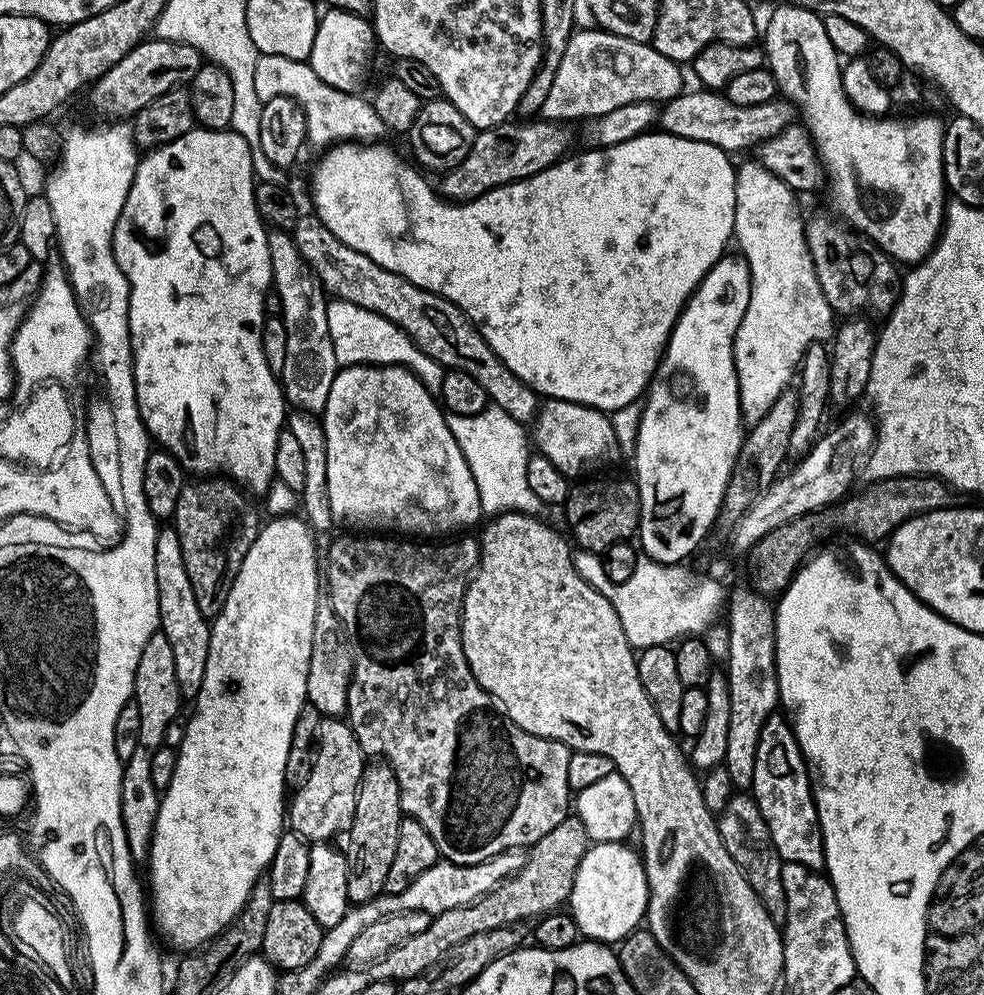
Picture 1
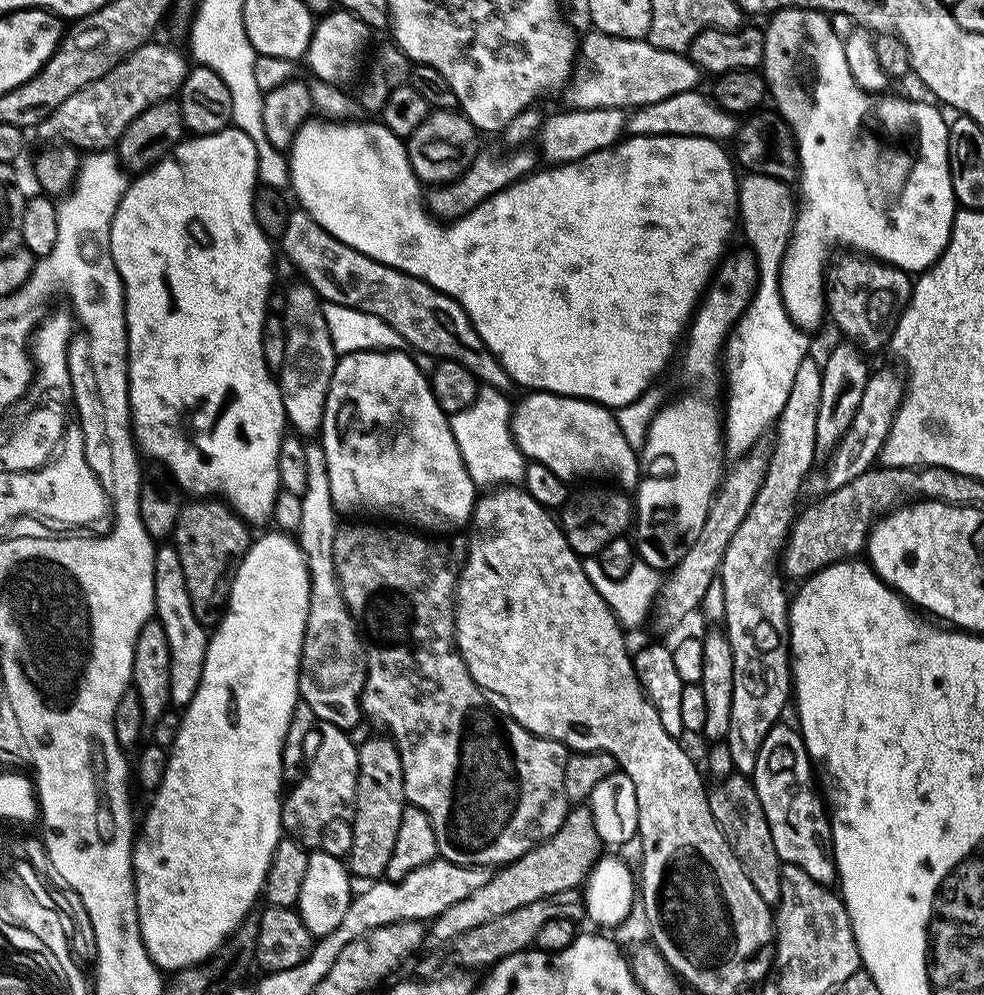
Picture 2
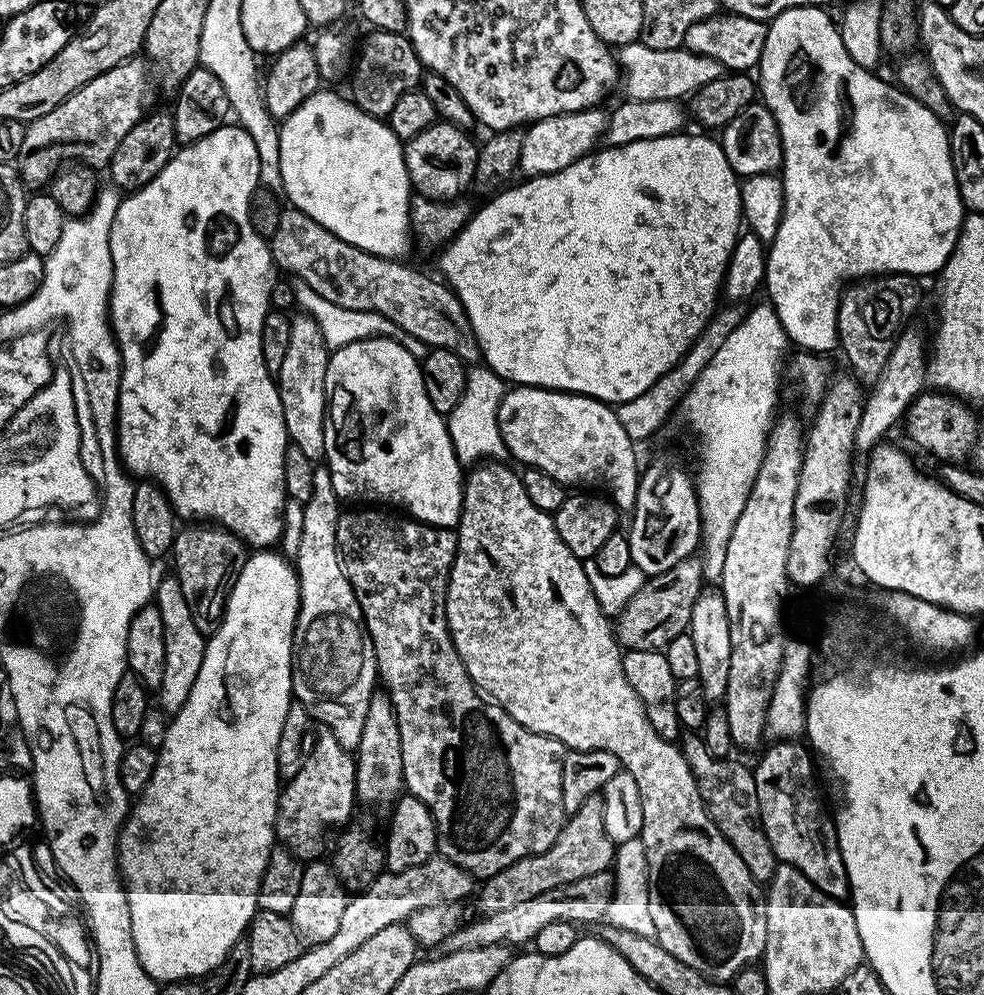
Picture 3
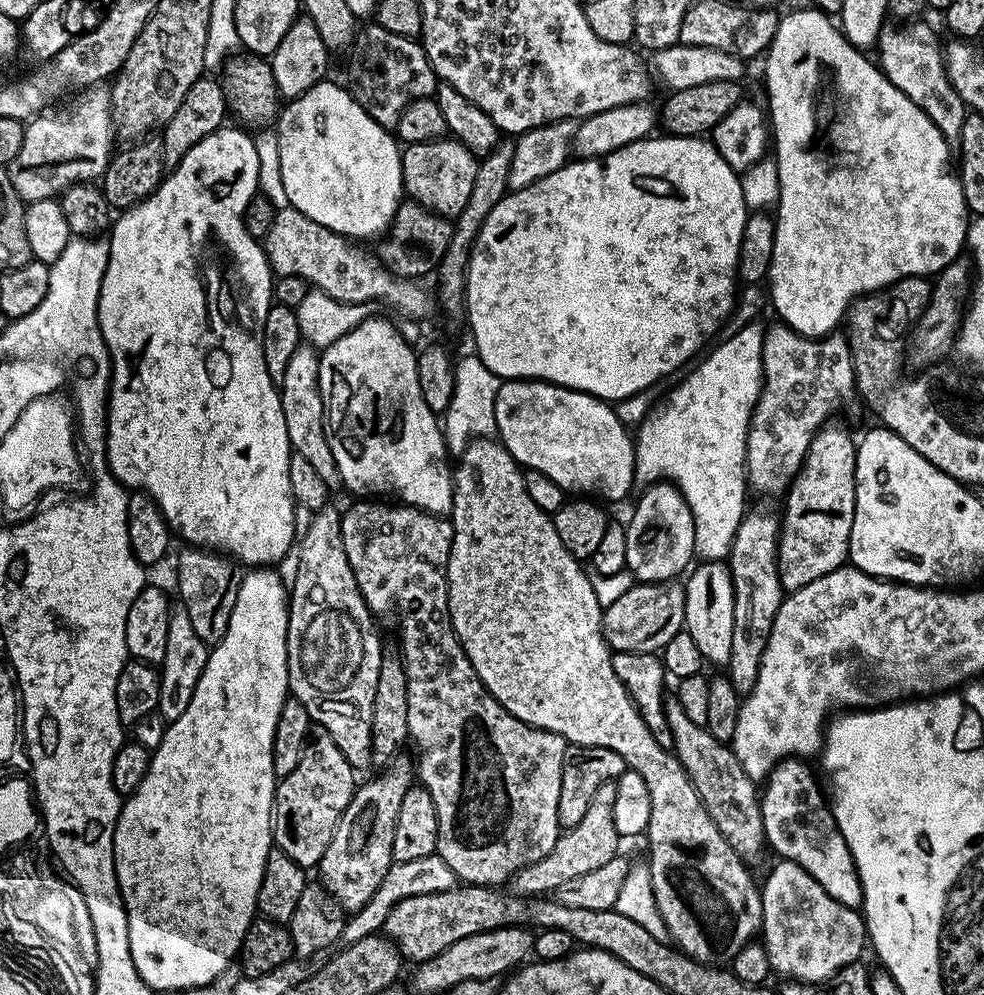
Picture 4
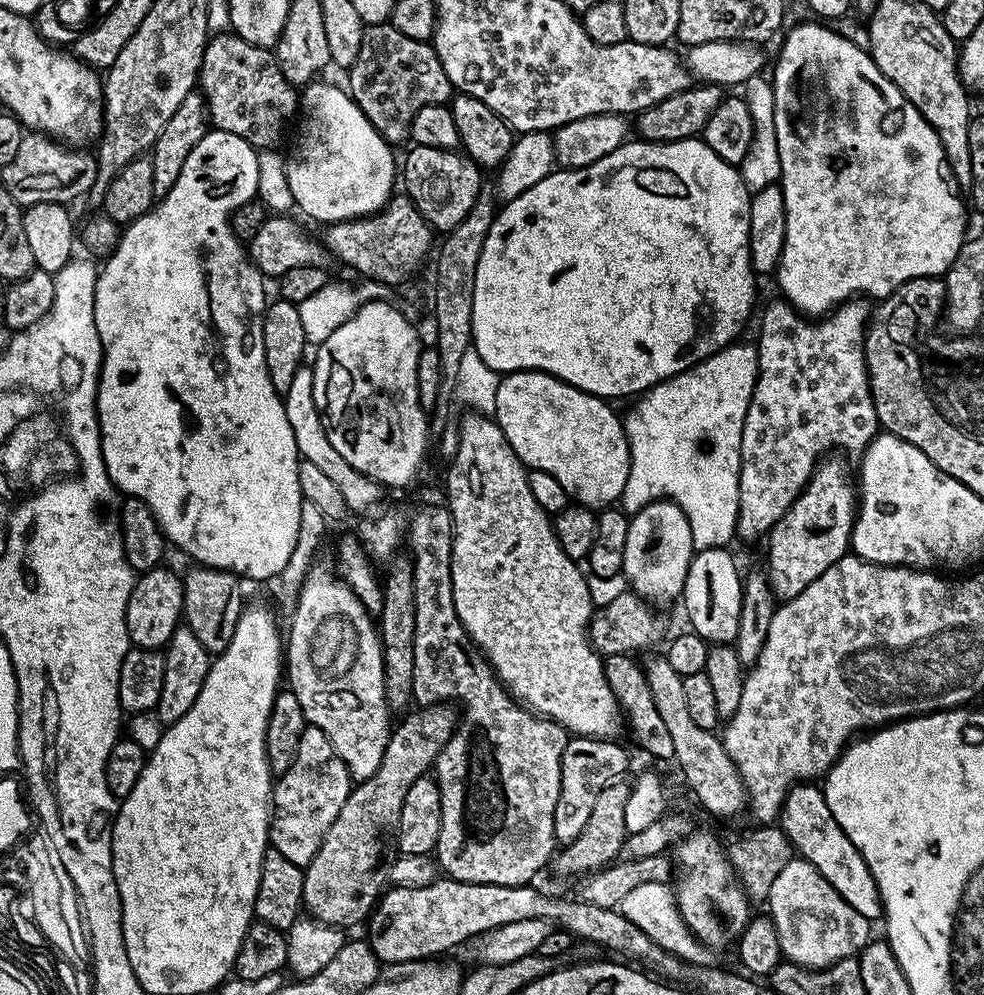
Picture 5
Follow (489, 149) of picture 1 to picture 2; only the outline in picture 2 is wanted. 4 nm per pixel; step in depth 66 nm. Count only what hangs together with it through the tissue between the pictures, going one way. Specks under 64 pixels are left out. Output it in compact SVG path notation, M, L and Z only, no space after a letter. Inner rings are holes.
M531 147L508 148L503 151L477 151L468 169L457 180L429 187L426 192L426 207L430 215L435 216L441 222L451 222L462 218L466 214L470 214L470 210L482 206L482 202L486 202L495 192L501 192L503 188L509 188L517 180L523 180L525 176L531 176L533 172L537 171L538 156Z

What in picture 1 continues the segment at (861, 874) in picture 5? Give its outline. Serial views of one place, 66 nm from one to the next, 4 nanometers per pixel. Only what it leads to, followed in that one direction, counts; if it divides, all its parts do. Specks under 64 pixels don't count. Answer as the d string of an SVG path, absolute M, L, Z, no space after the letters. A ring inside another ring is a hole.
M774 714L766 718L758 742L758 756L754 758L754 782L750 795L756 801L758 810L762 810L762 818L766 818L770 838L774 838L774 846L778 850L781 861L820 870L824 868L824 839L820 833L816 800L812 796L813 787L808 774L808 766L804 763L804 755L798 746L796 735L792 733L792 726L787 715Z

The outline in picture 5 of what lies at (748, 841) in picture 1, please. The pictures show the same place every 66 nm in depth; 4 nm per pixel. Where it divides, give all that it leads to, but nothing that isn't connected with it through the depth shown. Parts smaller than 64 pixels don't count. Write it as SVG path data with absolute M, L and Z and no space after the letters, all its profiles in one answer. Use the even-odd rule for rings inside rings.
M660 654L653 658L649 664L643 665L644 676L648 680L650 690L654 694L654 706L658 706L658 715L670 733L674 746L672 760L680 767L684 780L688 783L690 791L696 795L696 800L712 816L721 816L728 820L746 808L746 793L744 783L740 777L740 769L730 758L724 748L724 741L713 730L702 730L690 719L686 697L682 691L684 677L670 666L667 655Z

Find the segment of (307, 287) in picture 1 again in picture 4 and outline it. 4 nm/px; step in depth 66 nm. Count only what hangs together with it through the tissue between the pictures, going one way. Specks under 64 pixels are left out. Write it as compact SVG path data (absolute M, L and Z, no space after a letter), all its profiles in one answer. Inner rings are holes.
M301 346L294 350L290 362L286 365L286 374L278 382L282 414L286 418L286 434L292 443L292 451L302 454L310 466L314 466L318 478L328 489L341 487L338 466L334 462L334 454L330 454L330 446L326 435L326 409L324 399L320 397L318 382L318 366L320 357L317 349L311 346Z

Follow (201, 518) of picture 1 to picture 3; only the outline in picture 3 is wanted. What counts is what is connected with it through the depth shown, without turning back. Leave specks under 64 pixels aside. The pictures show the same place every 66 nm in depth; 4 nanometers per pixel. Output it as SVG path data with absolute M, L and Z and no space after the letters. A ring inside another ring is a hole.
M184 526L177 531L170 560L176 563L174 575L182 586L182 594L186 594L190 614L205 638L213 636L218 626L222 626L228 595L249 555L249 549L244 541L239 540L233 532L228 532L225 528Z

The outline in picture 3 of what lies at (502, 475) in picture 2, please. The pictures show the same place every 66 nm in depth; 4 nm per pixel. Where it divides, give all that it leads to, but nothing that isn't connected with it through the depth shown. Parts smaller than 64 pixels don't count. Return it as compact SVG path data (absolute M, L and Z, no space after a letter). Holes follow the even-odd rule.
M472 366L468 368L466 390L454 406L454 410L447 413L448 433L452 445L456 447L456 456L461 465L472 466L477 462L496 462L505 455L504 439L498 426L498 406L502 402L506 391L506 381L487 366Z

